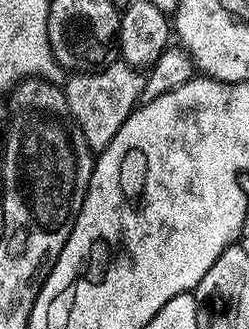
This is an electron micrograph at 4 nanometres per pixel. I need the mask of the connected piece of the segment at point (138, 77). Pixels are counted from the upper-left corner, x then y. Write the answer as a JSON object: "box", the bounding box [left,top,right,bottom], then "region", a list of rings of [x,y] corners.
{"box":[62,60,144,152],"region":[[[123,60],[114,62],[103,68],[73,73],[62,86],[70,104],[70,112],[76,115],[80,130],[86,136],[86,144],[93,152],[106,149],[110,140],[118,136],[118,128],[126,124],[140,102],[140,93],[144,91],[144,74],[137,67],[130,66]]]}

